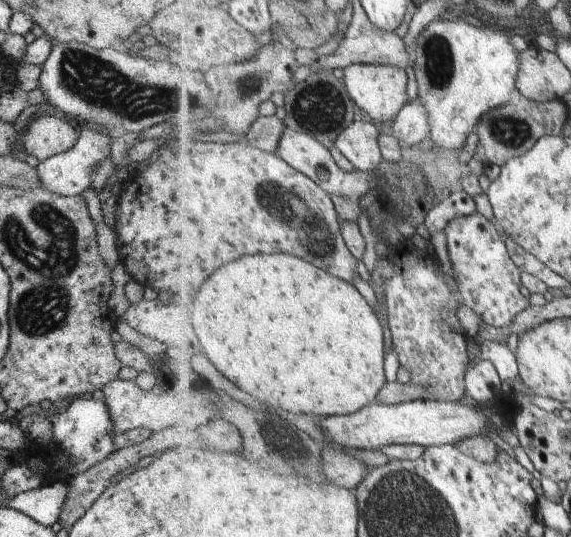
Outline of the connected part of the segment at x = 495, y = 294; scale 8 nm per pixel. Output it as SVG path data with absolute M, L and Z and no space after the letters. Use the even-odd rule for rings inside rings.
M476 211L472 215L451 219L444 231L461 303L472 309L485 323L506 328L518 317L518 313L530 305L523 285L524 273L509 254L500 228Z

